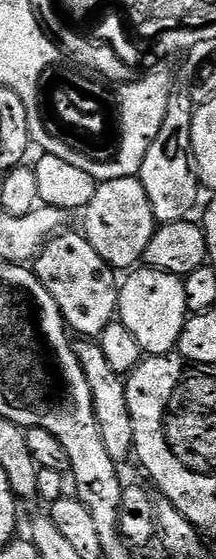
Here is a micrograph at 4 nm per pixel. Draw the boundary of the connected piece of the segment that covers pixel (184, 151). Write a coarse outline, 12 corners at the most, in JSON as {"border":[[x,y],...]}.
{"border":[[173,92],[138,177],[160,225],[184,221],[199,183],[195,103]]}

